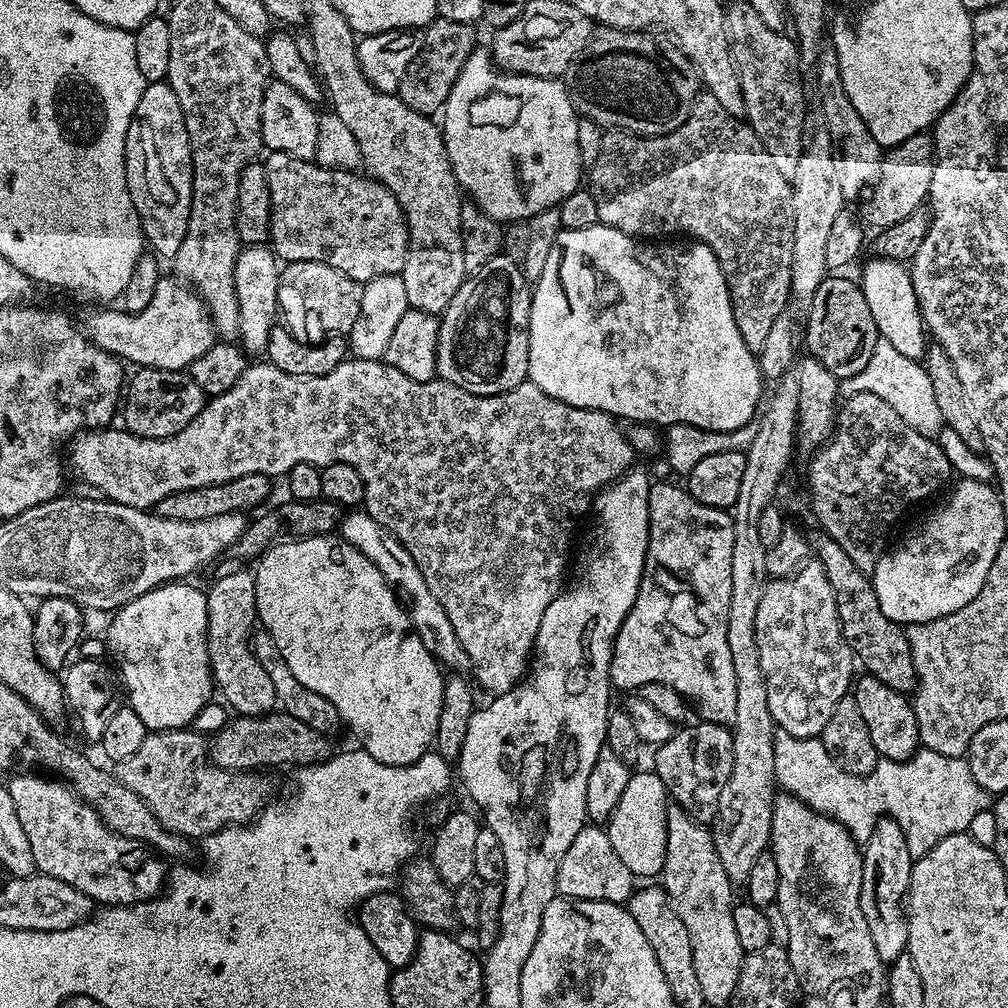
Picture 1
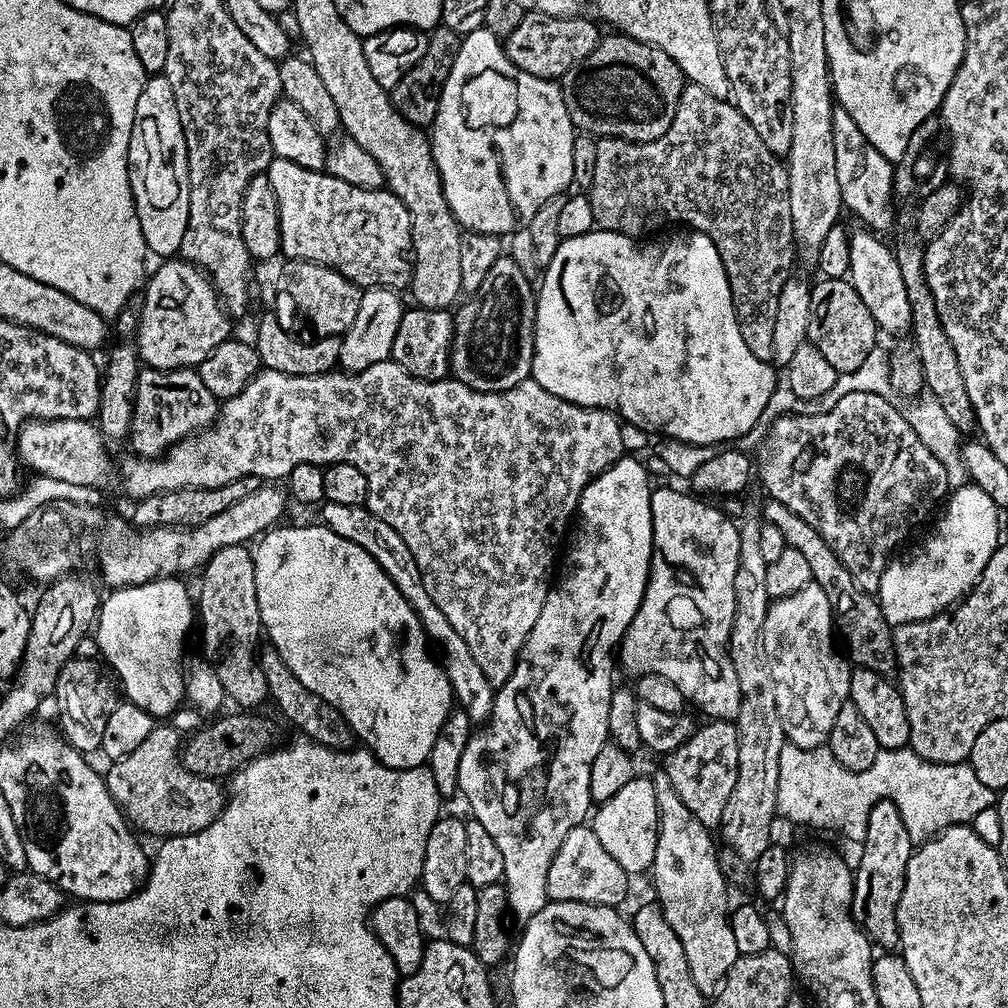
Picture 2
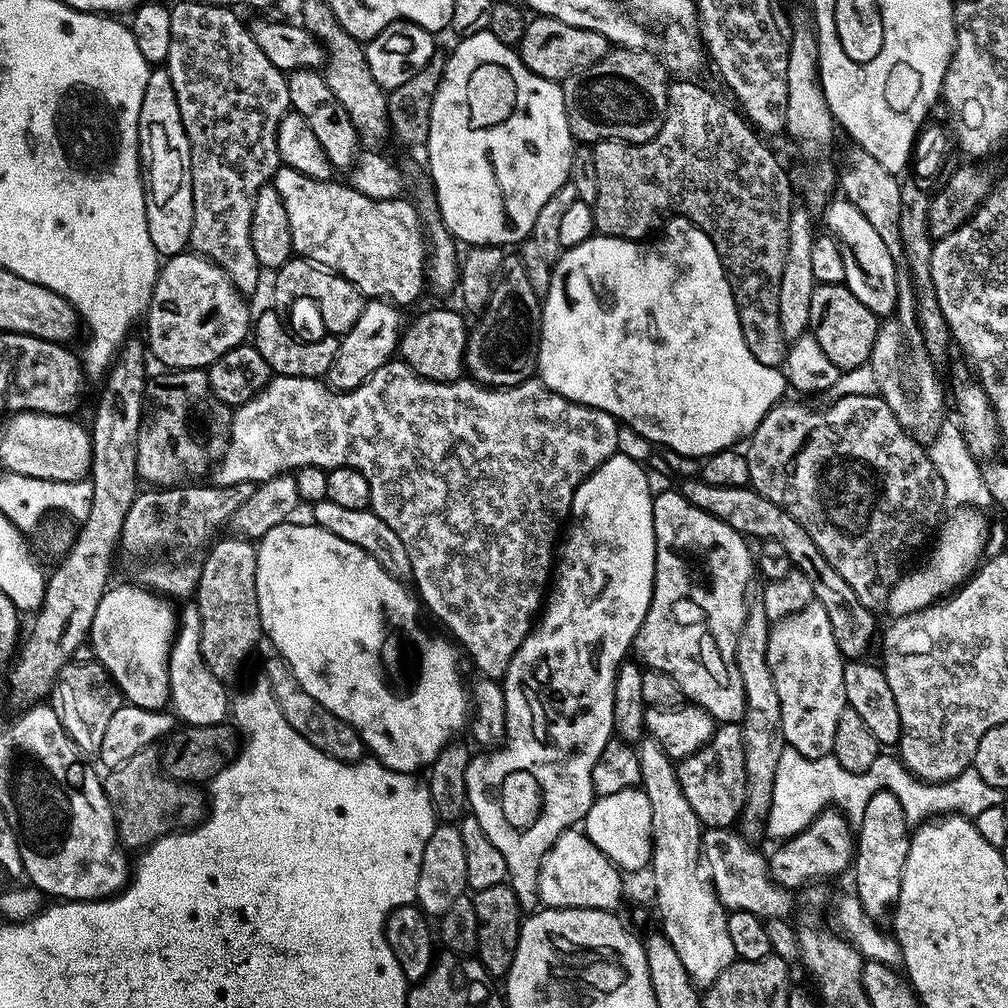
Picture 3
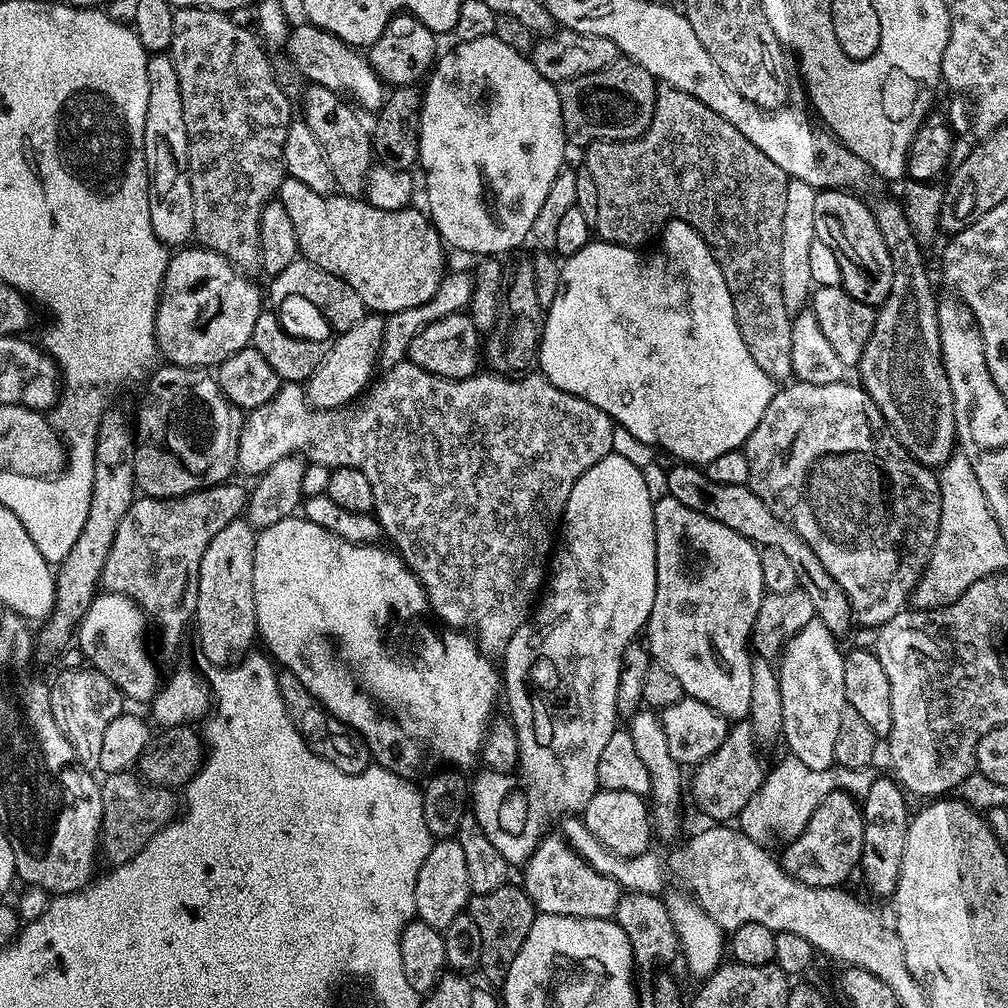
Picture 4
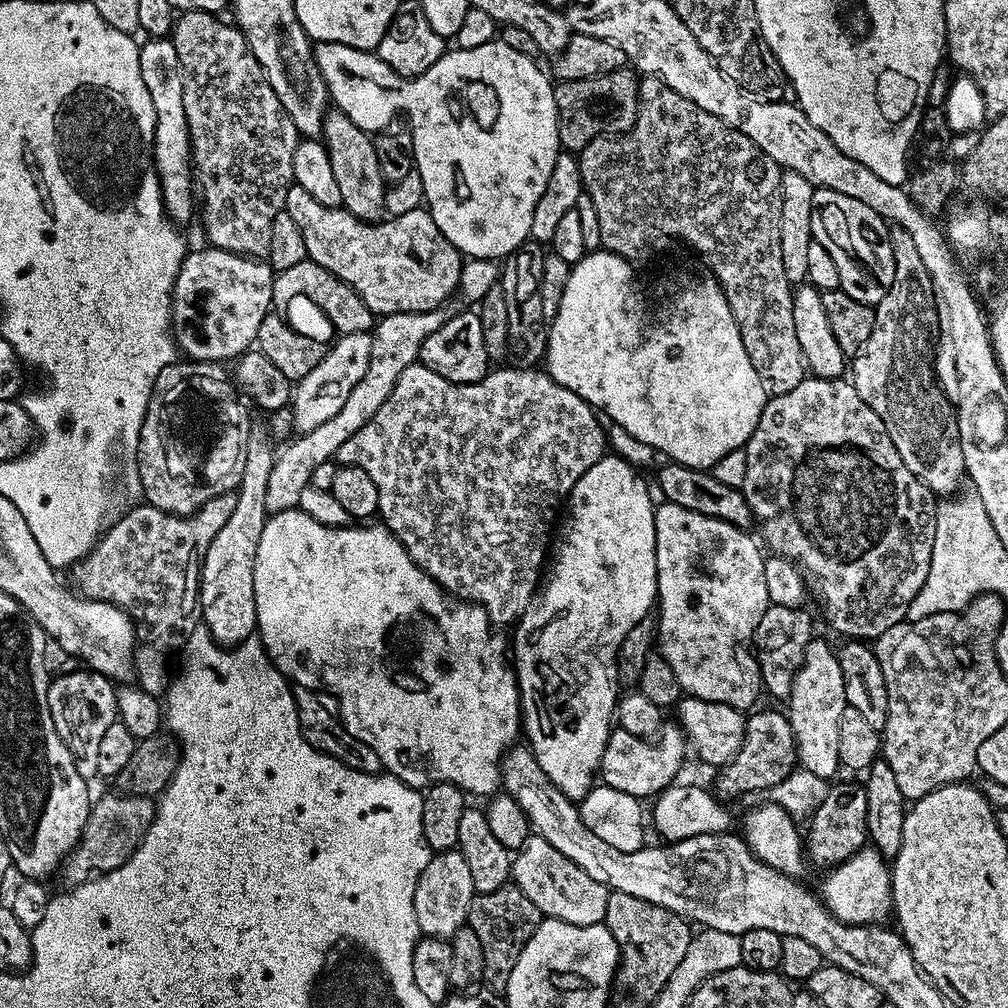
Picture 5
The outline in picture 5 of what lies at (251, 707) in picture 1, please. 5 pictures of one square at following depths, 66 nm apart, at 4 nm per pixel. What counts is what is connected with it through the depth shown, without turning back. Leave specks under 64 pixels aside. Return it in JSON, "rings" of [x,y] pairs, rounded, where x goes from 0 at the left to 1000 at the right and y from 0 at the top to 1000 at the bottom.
{"rings":[[[251,420],[244,429],[238,478],[233,485],[232,510],[228,510],[228,515],[224,517],[224,522],[220,522],[220,526],[216,526],[216,531],[213,532],[212,538],[208,538],[198,563],[197,610],[200,612],[201,622],[206,624],[210,634],[219,641],[236,640],[255,626],[254,598],[252,597],[252,554],[254,553],[256,534],[260,534],[262,517],[268,511],[263,502],[264,482],[268,478],[268,466],[274,457],[275,445],[270,444],[272,437],[267,426],[263,422],[261,425],[260,422],[253,421]]]}

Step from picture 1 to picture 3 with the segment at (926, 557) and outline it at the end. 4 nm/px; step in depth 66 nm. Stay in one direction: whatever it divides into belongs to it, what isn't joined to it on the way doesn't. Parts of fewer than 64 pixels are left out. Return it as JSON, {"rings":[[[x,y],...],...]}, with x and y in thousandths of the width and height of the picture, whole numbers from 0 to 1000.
{"rings":[[[952,506],[947,510],[949,512],[941,511],[936,517],[928,533],[929,541],[928,536],[924,541],[926,544],[921,552],[921,560],[907,564],[906,567],[898,566],[893,576],[881,586],[879,603],[880,606],[885,606],[886,612],[907,609],[911,605],[936,596],[941,588],[951,583],[965,564],[973,559],[977,551],[976,543],[979,545],[982,540],[982,527],[980,528],[980,518],[976,514],[977,509],[972,506]]]}

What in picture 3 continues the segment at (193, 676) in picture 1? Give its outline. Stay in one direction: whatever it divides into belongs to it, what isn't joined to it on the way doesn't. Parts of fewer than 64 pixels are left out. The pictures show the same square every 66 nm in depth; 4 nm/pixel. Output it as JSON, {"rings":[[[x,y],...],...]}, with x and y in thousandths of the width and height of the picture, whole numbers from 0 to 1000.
{"rings":[[[128,577],[120,583],[108,582],[93,609],[89,638],[94,654],[111,671],[111,676],[119,682],[122,693],[133,700],[162,703],[168,697],[167,654],[171,651],[171,634],[175,631],[177,607],[170,603],[164,592],[134,578]]]}

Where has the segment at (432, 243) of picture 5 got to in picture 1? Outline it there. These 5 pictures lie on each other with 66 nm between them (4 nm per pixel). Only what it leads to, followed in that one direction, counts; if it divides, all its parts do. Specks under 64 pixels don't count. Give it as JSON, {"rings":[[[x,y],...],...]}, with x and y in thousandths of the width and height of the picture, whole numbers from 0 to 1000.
{"rings":[[[266,151],[264,157],[261,165],[268,181],[270,201],[268,245],[279,259],[319,260],[358,280],[400,271],[405,255],[405,225],[391,192],[381,183],[364,174],[357,175],[356,170],[327,169],[279,151]]]}

